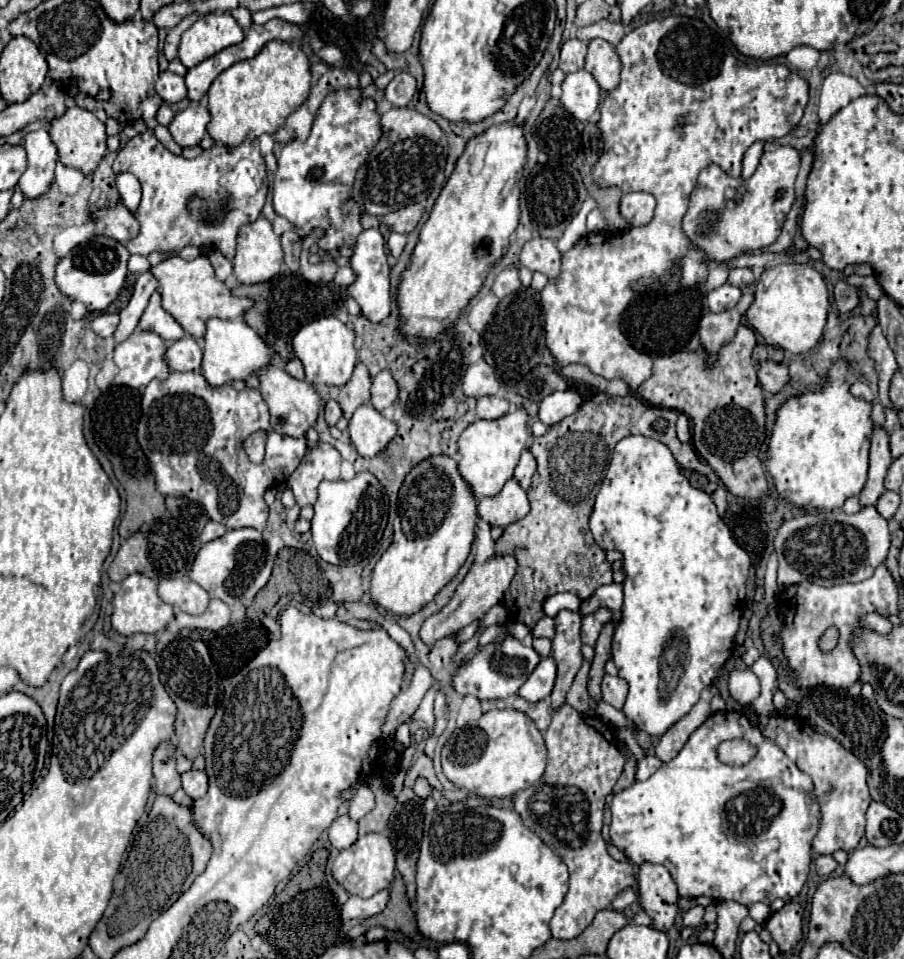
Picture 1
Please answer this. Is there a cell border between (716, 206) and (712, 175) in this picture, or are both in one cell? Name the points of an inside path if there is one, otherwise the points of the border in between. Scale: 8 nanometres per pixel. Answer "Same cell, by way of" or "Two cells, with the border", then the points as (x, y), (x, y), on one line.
Same cell, by way of (717, 200)

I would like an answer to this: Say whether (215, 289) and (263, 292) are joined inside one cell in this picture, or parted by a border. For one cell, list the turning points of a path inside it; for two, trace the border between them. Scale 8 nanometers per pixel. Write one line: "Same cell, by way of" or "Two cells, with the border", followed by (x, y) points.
Two cells, with the border (232, 286), (231, 290), (233, 294), (254, 300), (254, 307), (248, 309), (248, 312), (244, 315), (244, 318)

